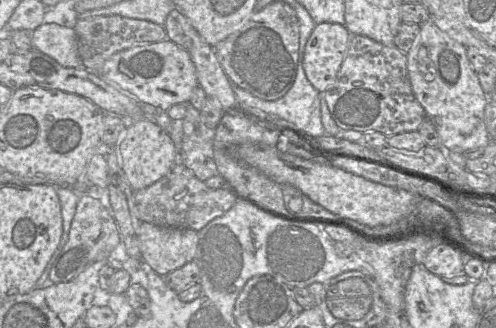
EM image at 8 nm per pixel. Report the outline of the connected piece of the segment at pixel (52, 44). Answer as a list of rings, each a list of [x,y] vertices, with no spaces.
[[[56,23],[41,24],[33,31],[32,47],[50,56],[63,67],[82,66],[73,28]]]

